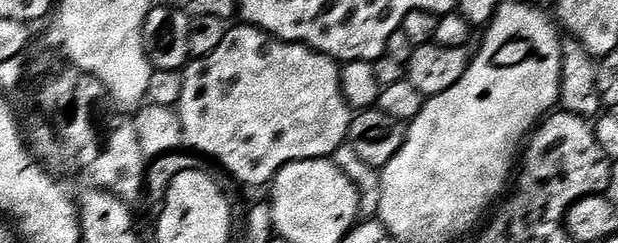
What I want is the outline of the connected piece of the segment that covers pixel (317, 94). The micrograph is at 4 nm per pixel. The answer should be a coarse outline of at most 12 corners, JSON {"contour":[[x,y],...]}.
{"contour":[[255,26],[183,71],[184,145],[243,185],[336,155],[341,66]]}

